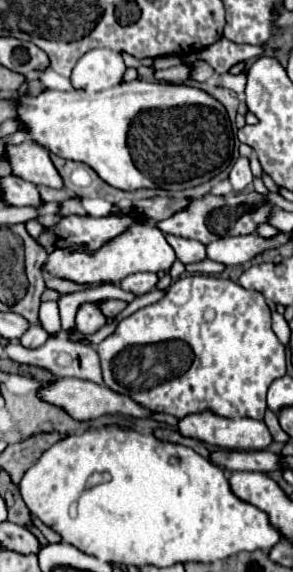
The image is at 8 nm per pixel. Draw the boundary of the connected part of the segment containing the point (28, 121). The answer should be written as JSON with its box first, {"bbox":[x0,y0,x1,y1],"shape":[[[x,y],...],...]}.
{"bbox":[17,80,233,192],"shape":[[[133,80],[95,94],[85,90],[43,90],[39,94],[21,94],[17,98],[17,120],[39,146],[65,160],[89,164],[109,186],[119,190],[163,188],[179,192],[193,188],[223,172],[231,164],[233,154],[233,132],[223,104],[207,92],[187,84]]]}

